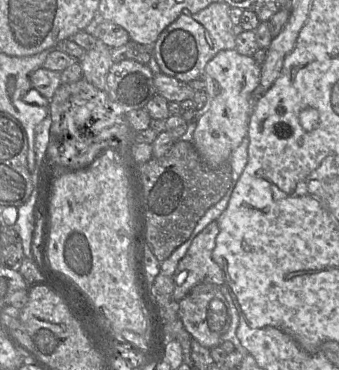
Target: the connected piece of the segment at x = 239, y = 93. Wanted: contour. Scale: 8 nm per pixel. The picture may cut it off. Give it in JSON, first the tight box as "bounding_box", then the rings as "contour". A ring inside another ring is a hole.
{"bounding_box":[192,50,261,168],"contour":[[[236,50],[218,52],[206,65],[203,79],[206,83],[208,100],[205,112],[193,133],[192,143],[201,158],[211,168],[226,165],[233,151],[246,137],[260,77],[261,66],[254,58],[241,55]]]}

